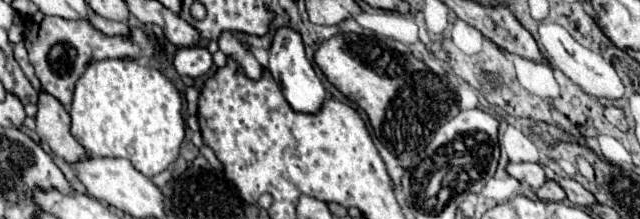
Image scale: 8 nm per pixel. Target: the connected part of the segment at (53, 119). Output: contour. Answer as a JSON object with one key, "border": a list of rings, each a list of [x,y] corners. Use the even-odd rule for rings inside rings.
{"border":[[[39,90],[35,122],[39,138],[47,142],[57,156],[65,158],[65,162],[73,164],[85,158],[83,146],[69,132],[69,114],[65,106],[45,90]]]}

